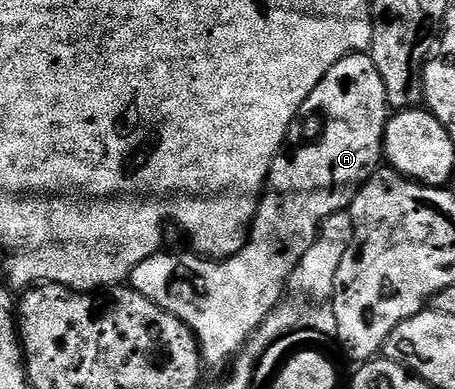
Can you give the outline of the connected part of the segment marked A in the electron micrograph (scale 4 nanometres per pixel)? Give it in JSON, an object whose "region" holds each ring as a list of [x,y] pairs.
{"region":[[[370,54],[350,55],[337,61],[337,65],[325,73],[317,89],[309,93],[287,130],[286,144],[269,169],[267,185],[259,200],[259,210],[249,224],[249,234],[243,248],[222,261],[194,253],[156,253],[133,269],[129,286],[156,303],[162,311],[177,317],[195,334],[199,340],[199,353],[208,368],[223,367],[227,362],[228,366],[247,346],[255,330],[280,306],[279,298],[283,290],[288,290],[291,274],[298,269],[301,257],[309,253],[323,222],[339,211],[347,211],[360,187],[380,170],[384,162],[383,134],[388,118],[385,81],[381,81],[381,73],[377,73],[377,65],[371,60]]]}

